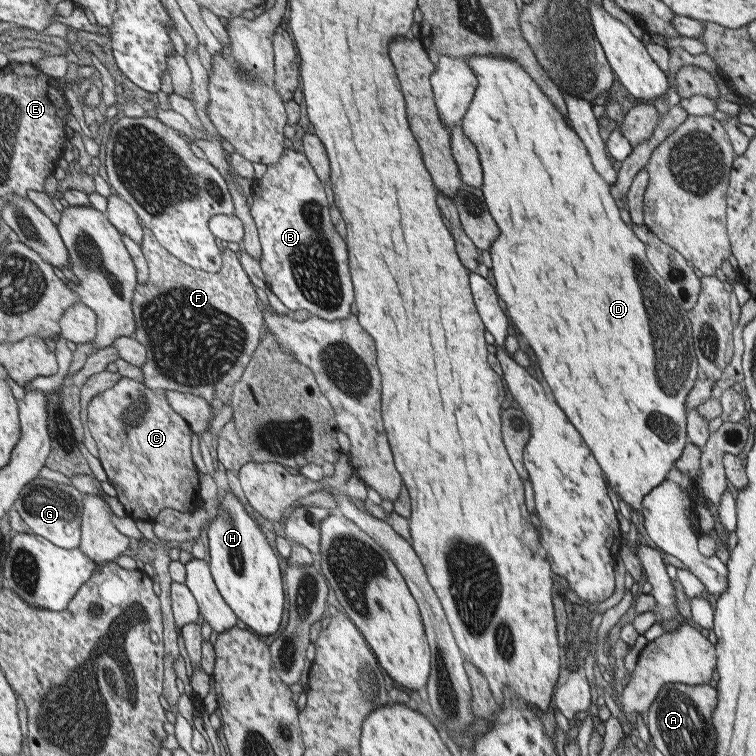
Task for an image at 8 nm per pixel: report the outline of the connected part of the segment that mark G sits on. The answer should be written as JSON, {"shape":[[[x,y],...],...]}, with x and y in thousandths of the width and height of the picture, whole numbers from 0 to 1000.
{"shape":[[[49,631],[28,648],[17,673],[28,680],[45,706],[62,710],[81,725],[102,725],[108,716],[110,656],[95,642],[71,640]]]}

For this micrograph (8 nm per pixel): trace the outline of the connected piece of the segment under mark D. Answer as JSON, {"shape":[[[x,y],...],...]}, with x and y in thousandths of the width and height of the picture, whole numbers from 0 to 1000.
{"shape":[[[624,73],[616,75],[618,87],[626,94],[630,103],[630,118],[623,136],[612,152],[608,168],[611,176],[623,187],[632,204],[632,213],[638,222],[638,258],[643,269],[644,280],[660,302],[660,315],[649,323],[649,362],[655,373],[655,386],[660,397],[668,402],[668,413],[684,439],[697,450],[700,460],[708,466],[713,476],[713,487],[726,508],[737,537],[747,545],[750,556],[761,563],[776,590],[784,590],[784,601],[790,601],[790,611],[795,611],[795,622],[800,622],[800,632],[806,632],[806,643],[821,661],[831,667],[836,677],[845,676],[848,663],[861,647],[869,644],[880,635],[880,627],[890,619],[890,611],[903,599],[909,586],[907,579],[907,537],[906,525],[919,501],[922,501],[921,474],[918,472],[915,444],[907,411],[890,402],[873,374],[873,365],[856,344],[856,328],[847,320],[843,310],[824,296],[819,288],[819,278],[806,257],[806,243],[787,228],[776,197],[769,184],[758,175],[746,153],[737,148],[735,140],[724,132],[724,127],[710,116],[710,108],[701,98],[679,78],[660,73]]]}

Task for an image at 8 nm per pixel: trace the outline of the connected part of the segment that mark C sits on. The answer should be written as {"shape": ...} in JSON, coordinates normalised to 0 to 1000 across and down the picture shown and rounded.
{"shape":[[[161,501],[147,515],[135,519],[119,532],[115,566],[131,590],[131,610],[140,623],[143,638],[164,668],[168,685],[205,692],[213,677],[228,673],[255,677],[263,672],[263,624],[253,601],[254,565],[225,534],[218,520],[202,517],[190,505]]]}

